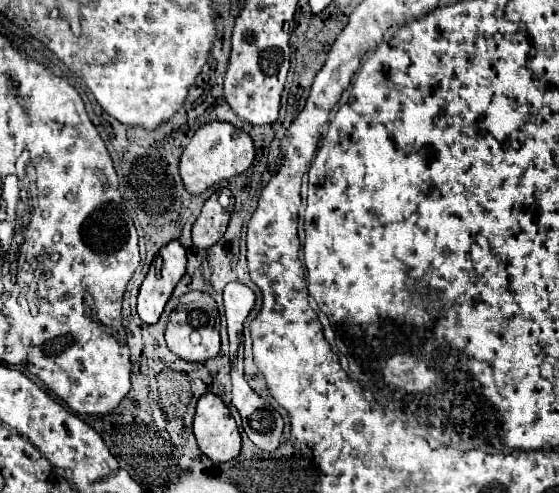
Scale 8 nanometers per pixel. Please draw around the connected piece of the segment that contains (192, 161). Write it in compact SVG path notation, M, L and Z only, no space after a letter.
M208 122L194 132L190 144L184 148L184 154L180 158L180 176L190 194L202 194L216 182L246 172L252 166L254 158L254 142L244 130L228 122Z

